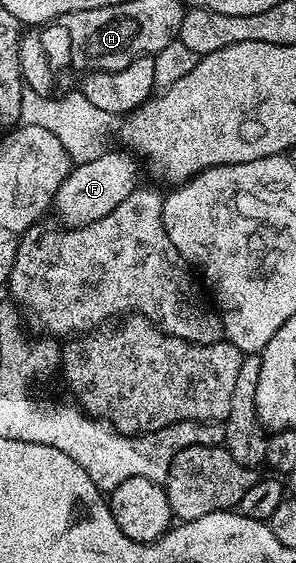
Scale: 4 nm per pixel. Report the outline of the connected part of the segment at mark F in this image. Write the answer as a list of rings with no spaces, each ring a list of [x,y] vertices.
[[[106,151],[101,157],[76,165],[52,201],[51,212],[61,221],[64,229],[81,229],[90,223],[98,223],[118,207],[138,188],[136,181],[137,160],[127,152],[111,153]]]

